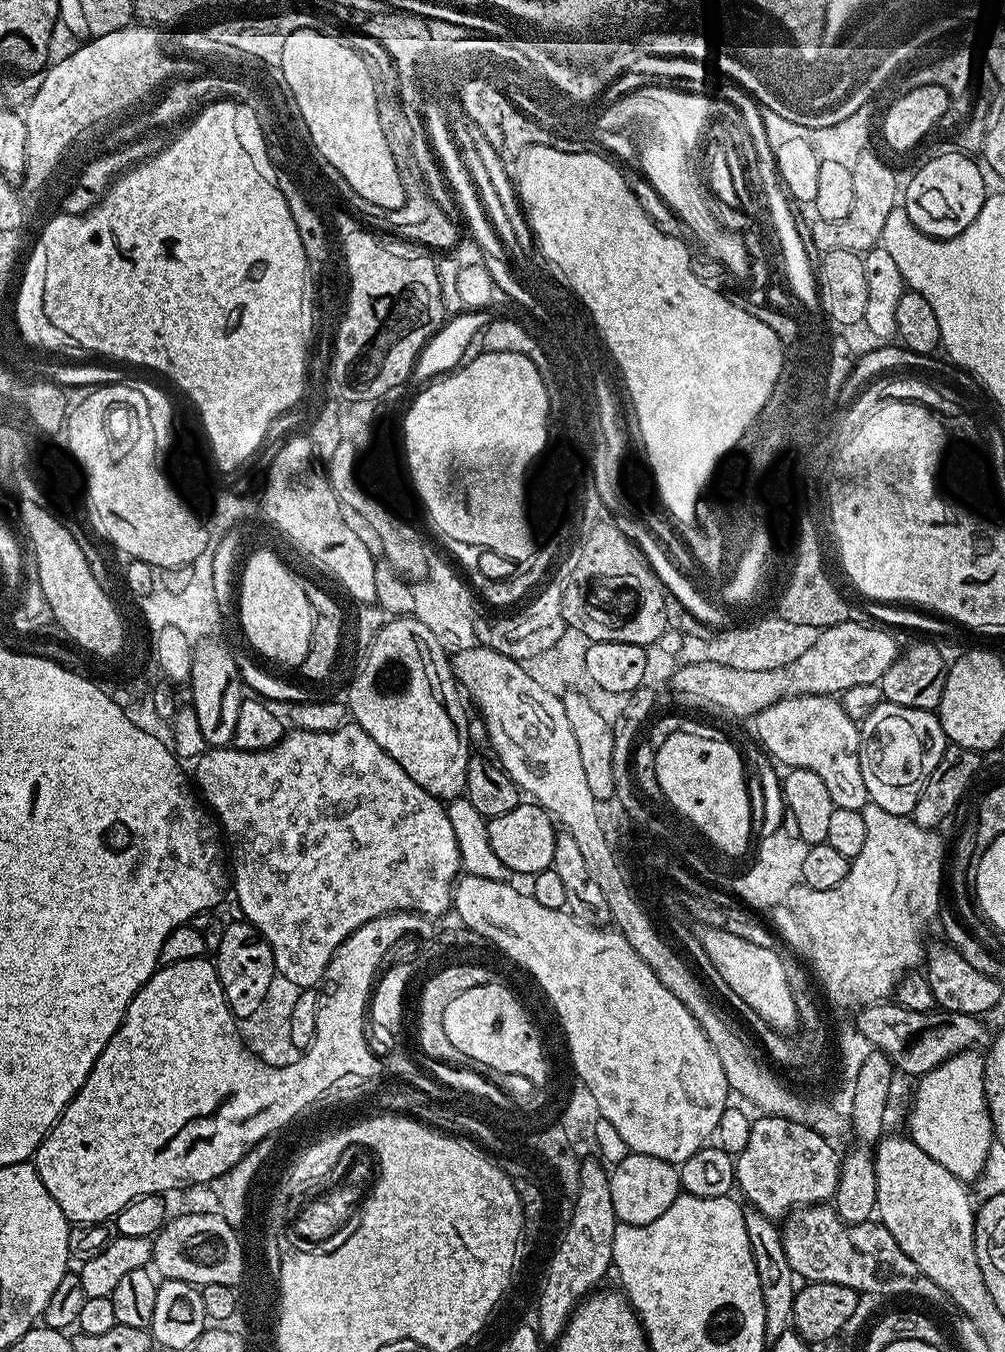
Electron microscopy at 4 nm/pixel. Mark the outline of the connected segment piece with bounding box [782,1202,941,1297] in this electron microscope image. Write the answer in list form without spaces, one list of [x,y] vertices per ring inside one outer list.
[[[831,1203],[810,1204],[788,1213],[782,1224],[784,1249],[792,1271],[804,1282],[834,1282],[872,1296],[937,1296],[940,1287],[894,1242],[879,1222],[849,1226]]]

